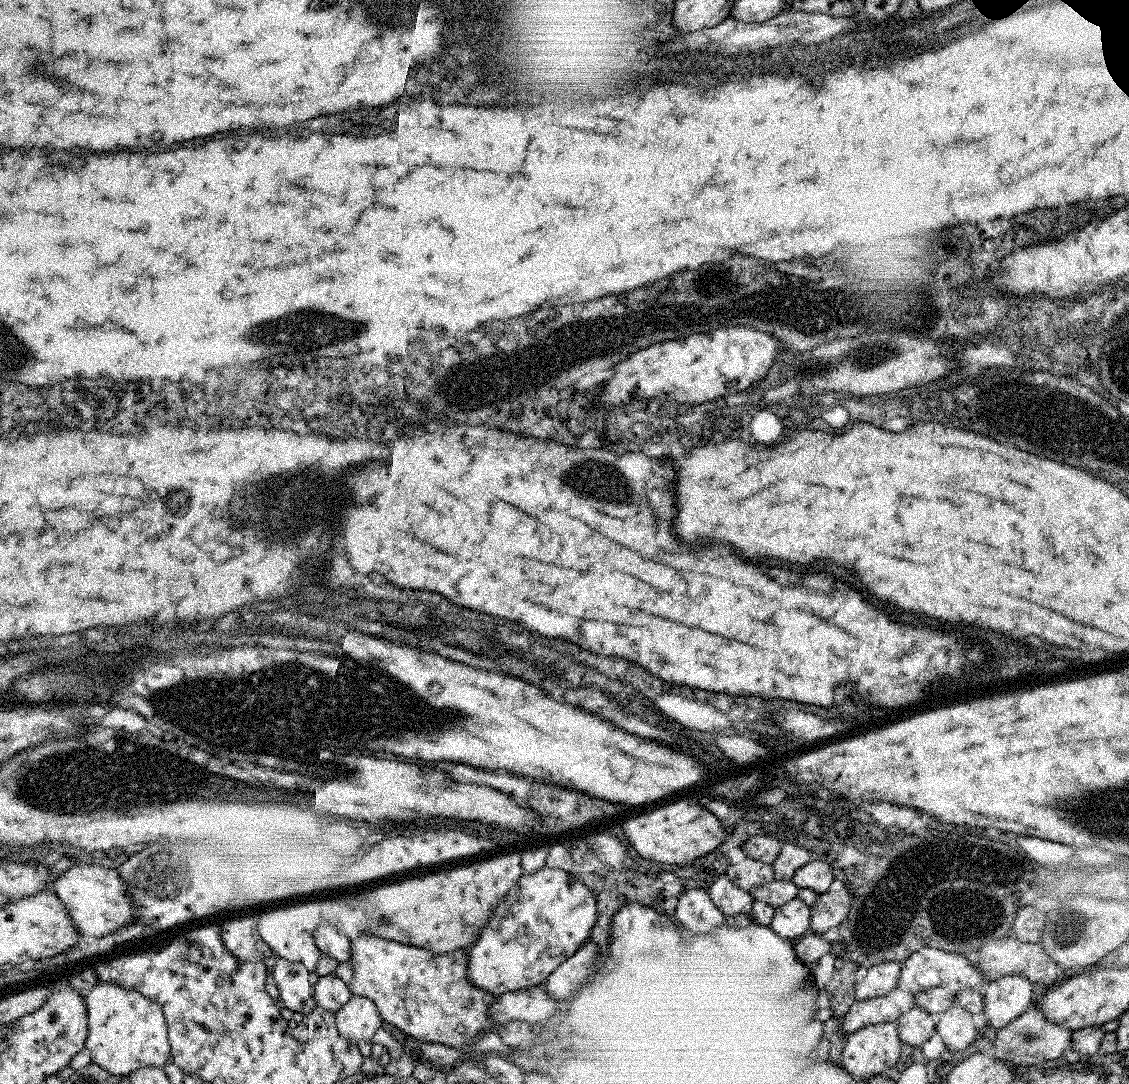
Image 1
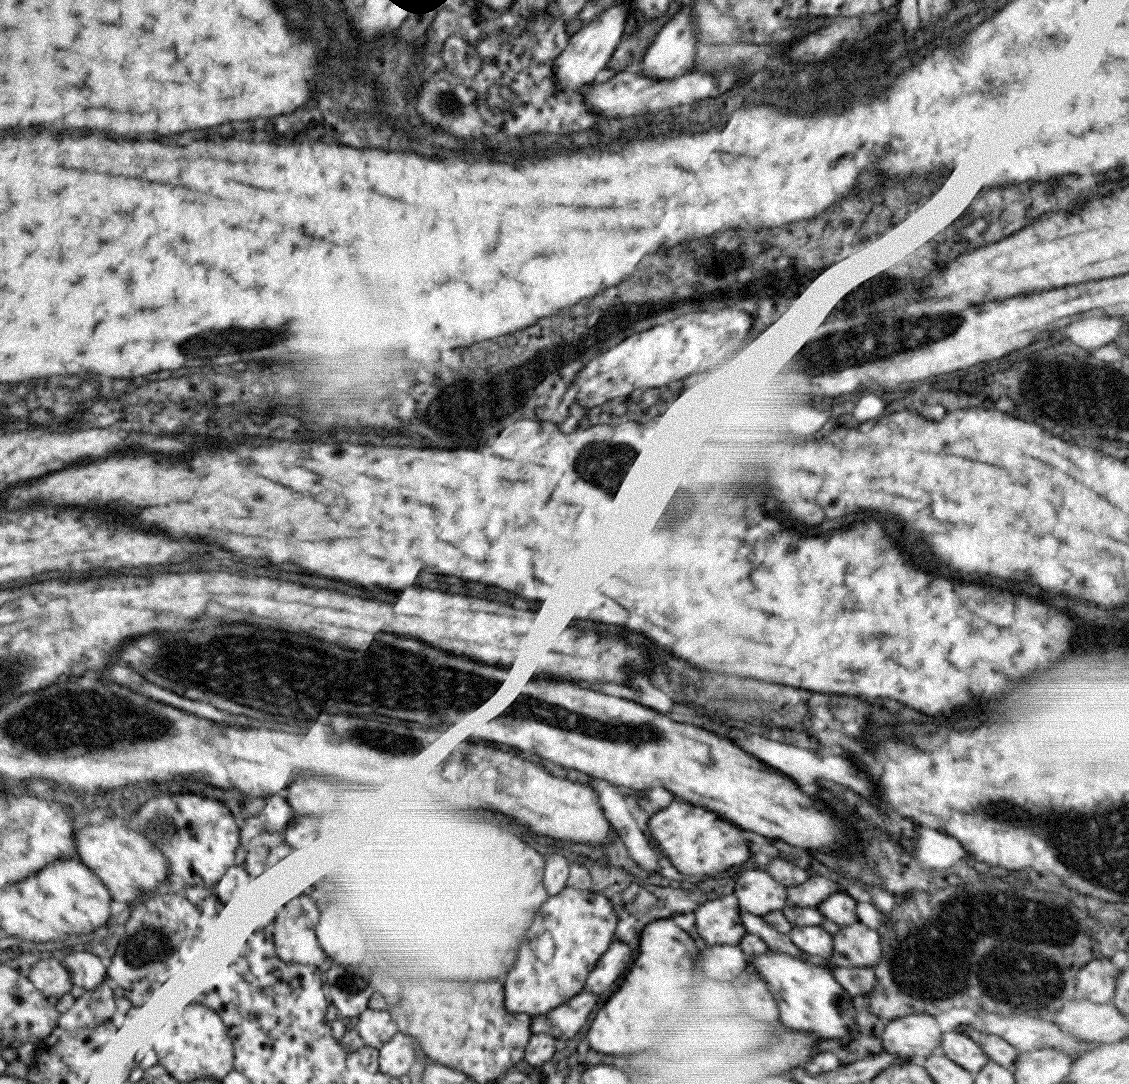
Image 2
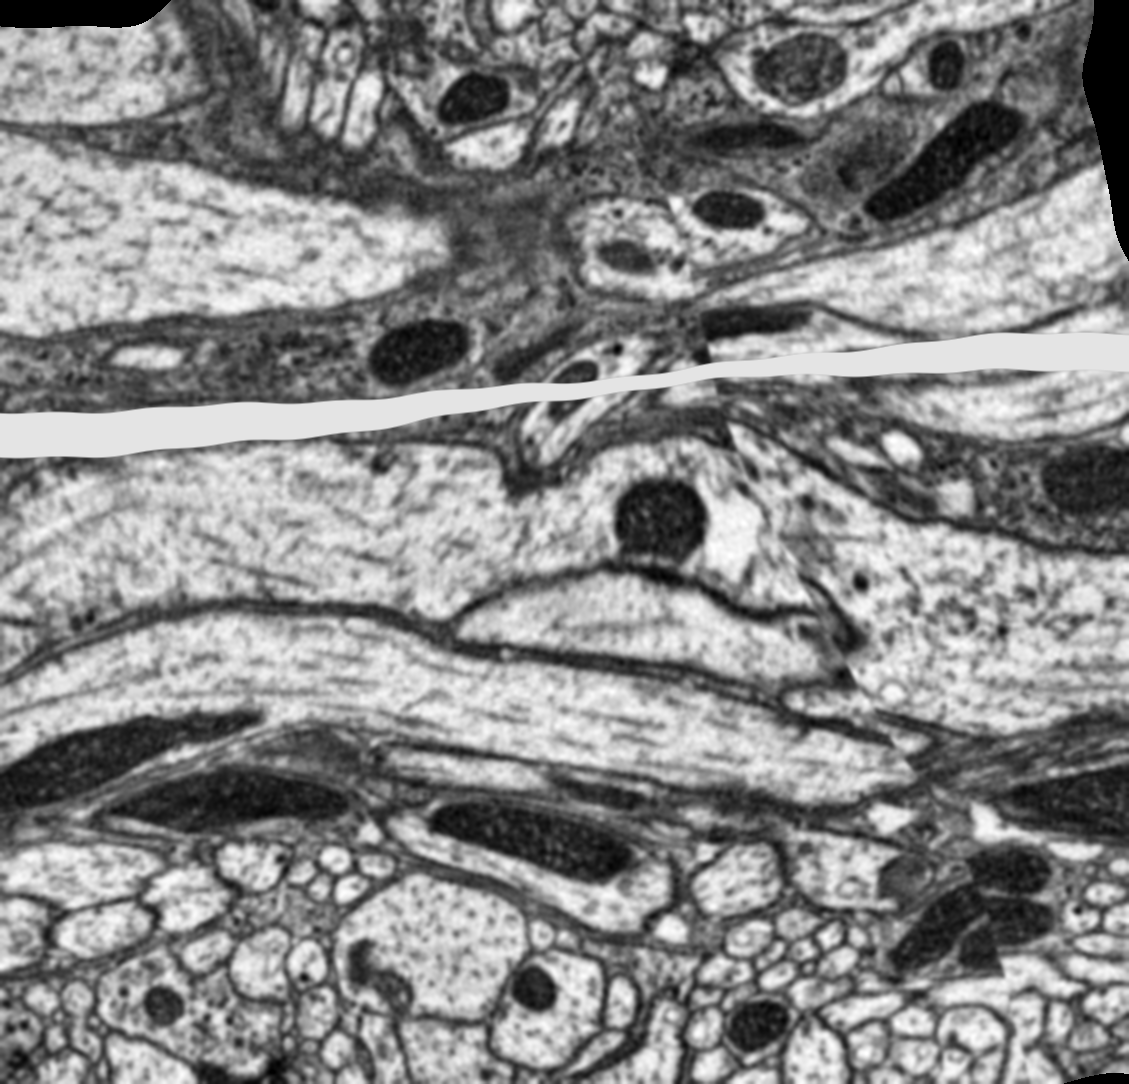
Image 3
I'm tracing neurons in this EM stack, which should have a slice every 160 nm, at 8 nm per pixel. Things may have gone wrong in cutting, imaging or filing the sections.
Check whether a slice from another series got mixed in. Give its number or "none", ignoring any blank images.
none

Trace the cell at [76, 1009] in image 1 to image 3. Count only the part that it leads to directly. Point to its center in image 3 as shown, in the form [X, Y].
[58, 1079]

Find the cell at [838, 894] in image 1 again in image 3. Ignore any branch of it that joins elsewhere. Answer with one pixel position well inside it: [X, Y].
[840, 962]

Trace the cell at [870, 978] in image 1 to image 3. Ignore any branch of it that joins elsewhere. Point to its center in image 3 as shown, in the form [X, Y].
[867, 1043]

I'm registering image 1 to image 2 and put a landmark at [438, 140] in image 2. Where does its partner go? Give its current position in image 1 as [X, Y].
[459, 109]

